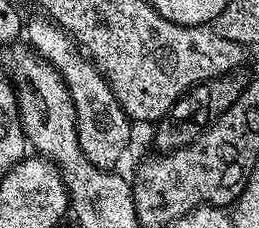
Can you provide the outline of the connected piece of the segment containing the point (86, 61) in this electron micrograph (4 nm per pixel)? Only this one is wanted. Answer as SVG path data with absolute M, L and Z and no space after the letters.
M46 18L27 21L24 38L27 45L51 67L58 71L73 102L77 124L77 140L92 166L113 169L129 142L131 120L112 94L110 84L69 33Z

